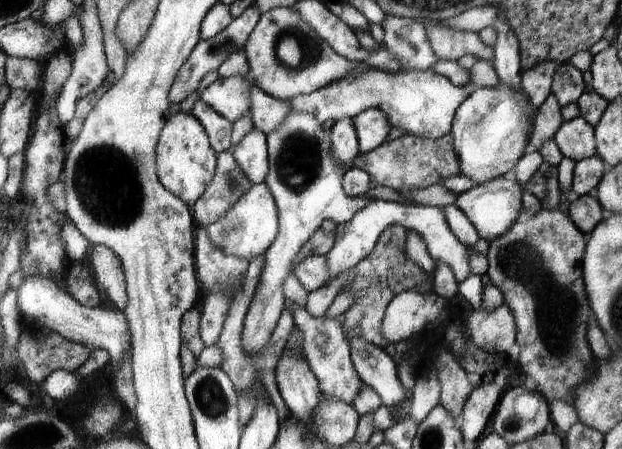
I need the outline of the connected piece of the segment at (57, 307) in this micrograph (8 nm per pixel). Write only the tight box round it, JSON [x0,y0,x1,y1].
[18,278,130,367]

